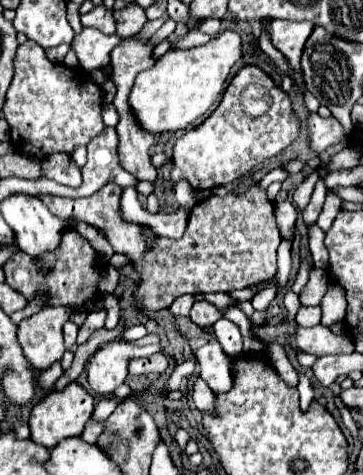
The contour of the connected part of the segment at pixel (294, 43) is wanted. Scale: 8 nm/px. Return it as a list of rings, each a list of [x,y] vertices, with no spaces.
[[[270,19],[266,23],[266,31],[270,35],[272,45],[290,61],[294,67],[294,73],[302,77],[300,69],[300,57],[302,57],[302,47],[312,33],[314,25],[308,21],[284,21],[284,19]]]

